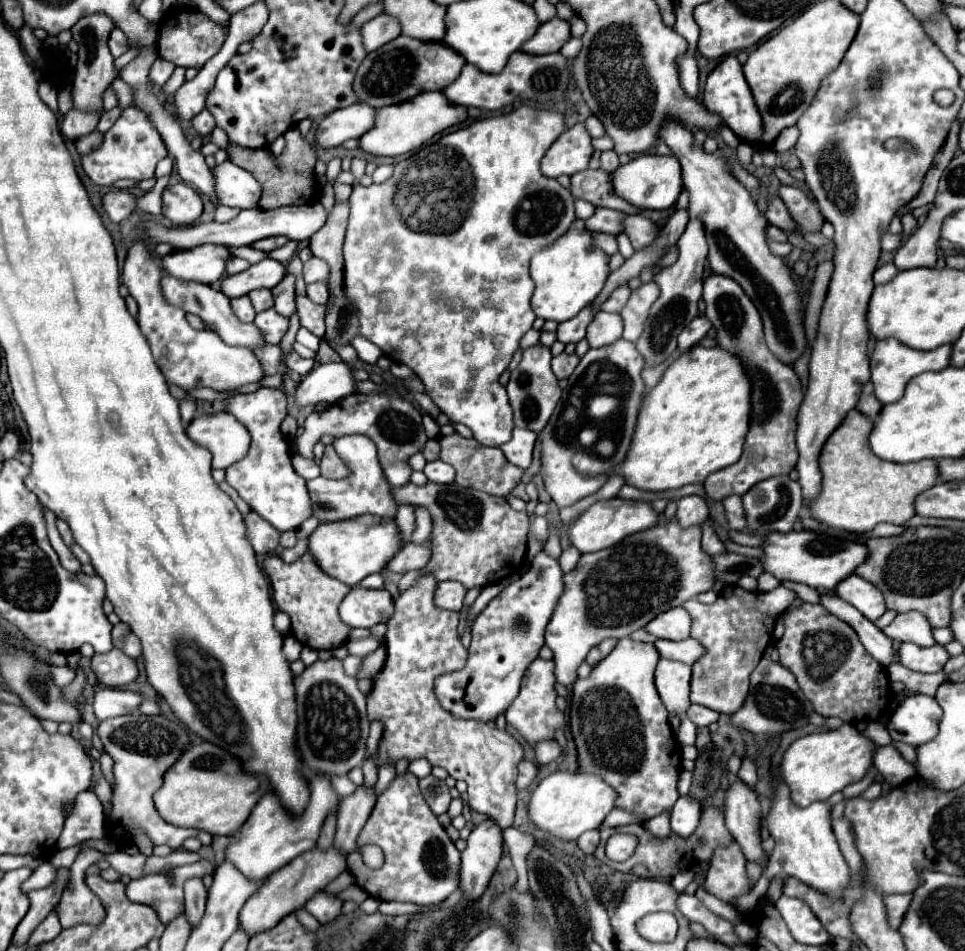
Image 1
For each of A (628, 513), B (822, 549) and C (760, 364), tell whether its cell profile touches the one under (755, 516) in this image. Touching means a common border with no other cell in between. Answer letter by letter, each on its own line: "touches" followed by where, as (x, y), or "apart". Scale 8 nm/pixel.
A: apart
B: touches (778, 531)
C: touches (762, 481)

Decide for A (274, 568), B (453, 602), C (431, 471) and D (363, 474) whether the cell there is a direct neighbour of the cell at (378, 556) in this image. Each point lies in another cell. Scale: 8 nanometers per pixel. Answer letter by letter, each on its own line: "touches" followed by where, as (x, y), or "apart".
A: touches (326, 571)
B: apart
C: apart
D: touches (358, 515)

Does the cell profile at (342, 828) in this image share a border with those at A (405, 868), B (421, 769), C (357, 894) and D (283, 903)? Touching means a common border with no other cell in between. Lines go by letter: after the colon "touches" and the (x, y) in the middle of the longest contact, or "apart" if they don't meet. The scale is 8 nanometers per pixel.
A: touches (365, 822)
B: apart
C: apart
D: touches (339, 851)

